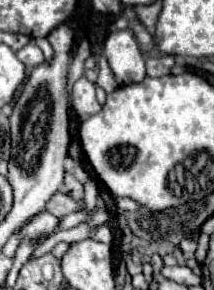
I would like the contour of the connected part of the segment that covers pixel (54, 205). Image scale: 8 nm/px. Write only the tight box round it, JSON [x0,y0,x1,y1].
[46,191,78,219]

